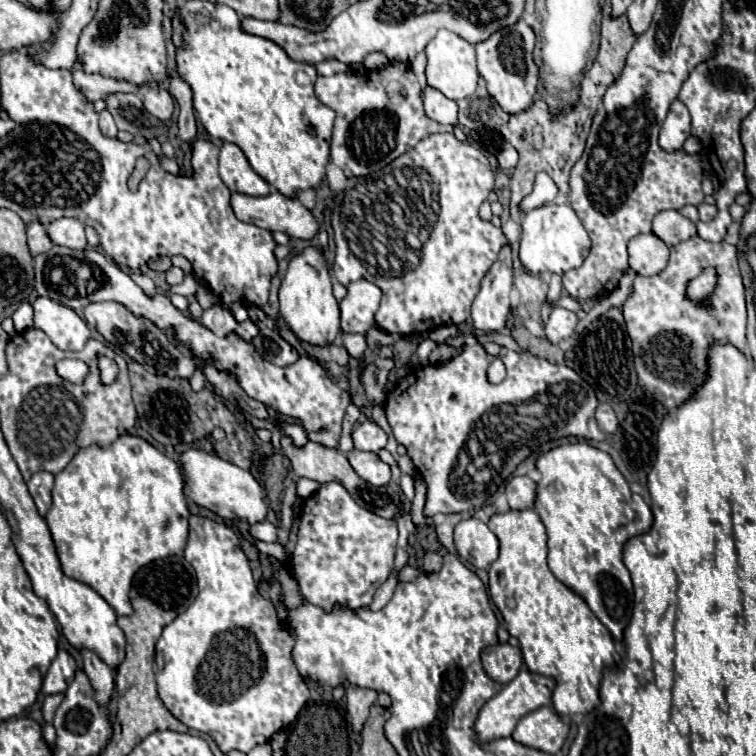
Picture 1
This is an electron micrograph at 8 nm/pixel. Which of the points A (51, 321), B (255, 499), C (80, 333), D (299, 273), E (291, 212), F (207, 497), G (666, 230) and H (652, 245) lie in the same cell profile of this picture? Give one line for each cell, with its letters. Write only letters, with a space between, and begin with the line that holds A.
A C
B F
D
E
G
H

